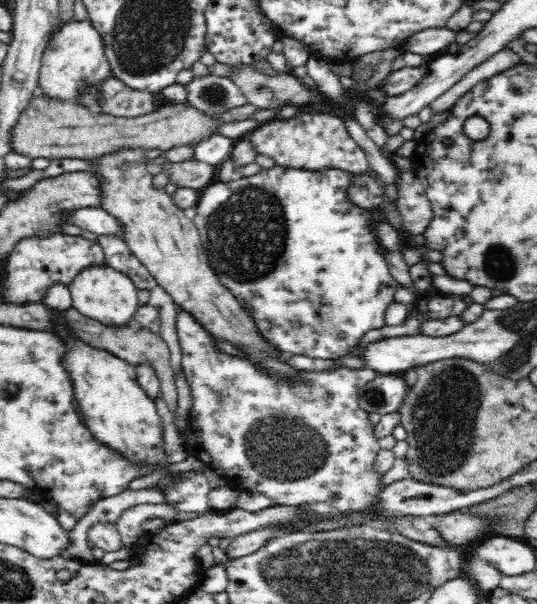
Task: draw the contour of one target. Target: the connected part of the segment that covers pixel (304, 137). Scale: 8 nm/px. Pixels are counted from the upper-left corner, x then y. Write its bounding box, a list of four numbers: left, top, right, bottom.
[244,113,369,173]

